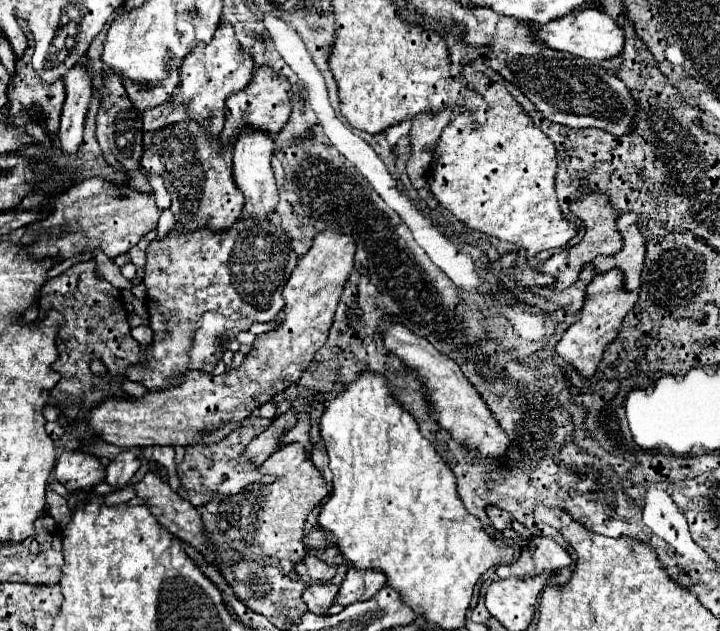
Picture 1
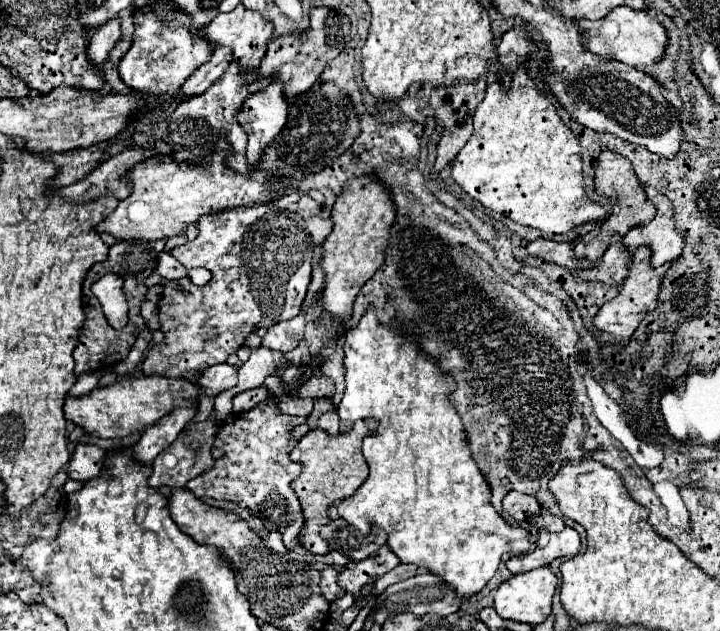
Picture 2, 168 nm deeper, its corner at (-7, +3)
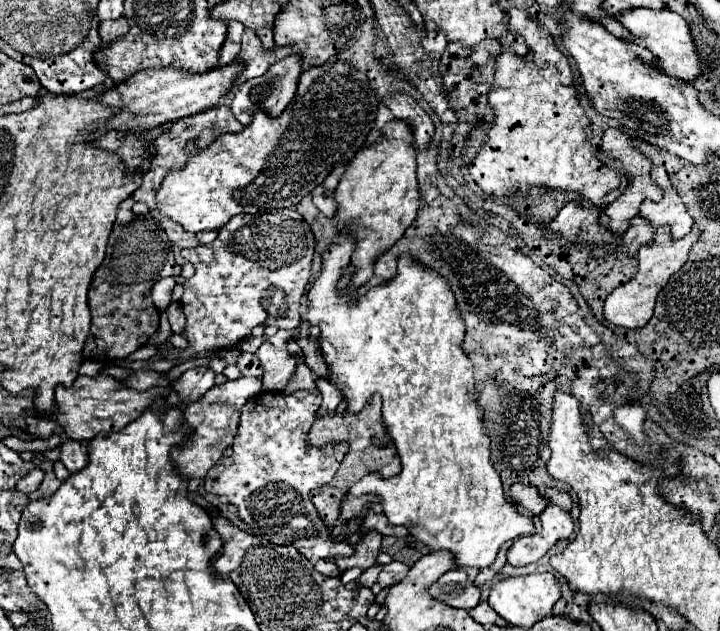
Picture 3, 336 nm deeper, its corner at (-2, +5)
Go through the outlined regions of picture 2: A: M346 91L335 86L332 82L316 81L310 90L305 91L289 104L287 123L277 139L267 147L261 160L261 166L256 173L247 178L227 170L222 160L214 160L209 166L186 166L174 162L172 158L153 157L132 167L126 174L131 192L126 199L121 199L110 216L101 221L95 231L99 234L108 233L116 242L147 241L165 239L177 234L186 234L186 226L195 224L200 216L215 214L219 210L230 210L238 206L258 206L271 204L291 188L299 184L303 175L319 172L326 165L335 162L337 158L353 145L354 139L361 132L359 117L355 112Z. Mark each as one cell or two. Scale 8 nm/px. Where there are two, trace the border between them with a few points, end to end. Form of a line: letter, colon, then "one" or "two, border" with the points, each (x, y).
A: one

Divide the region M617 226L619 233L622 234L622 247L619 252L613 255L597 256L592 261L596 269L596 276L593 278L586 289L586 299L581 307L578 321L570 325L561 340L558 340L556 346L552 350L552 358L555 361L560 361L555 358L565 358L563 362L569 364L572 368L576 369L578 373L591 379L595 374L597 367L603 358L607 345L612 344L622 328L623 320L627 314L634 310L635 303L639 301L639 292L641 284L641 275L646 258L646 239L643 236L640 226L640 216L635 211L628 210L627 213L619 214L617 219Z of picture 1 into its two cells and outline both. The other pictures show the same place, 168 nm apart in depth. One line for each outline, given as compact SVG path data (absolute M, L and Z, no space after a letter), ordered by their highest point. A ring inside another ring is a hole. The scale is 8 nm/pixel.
M635 211L619 214L617 219L619 233L622 234L622 247L613 255L597 256L592 261L596 273L619 268L624 273L625 289L638 290L646 258L646 239L640 226L640 216Z
M613 268L613 270L608 270L608 272L596 273L593 281L587 286L586 299L581 307L578 321L575 324L570 325L567 331L564 331L561 340L558 340L558 343L552 350L551 354L553 360L560 361L554 359L554 356L555 358L565 358L563 362L576 369L581 376L587 379L593 377L603 358L607 345L612 344L612 342L617 339L622 328L623 320L631 310L634 310L635 303L639 301L638 290L629 291L625 289L624 281L624 273L619 271L619 268Z

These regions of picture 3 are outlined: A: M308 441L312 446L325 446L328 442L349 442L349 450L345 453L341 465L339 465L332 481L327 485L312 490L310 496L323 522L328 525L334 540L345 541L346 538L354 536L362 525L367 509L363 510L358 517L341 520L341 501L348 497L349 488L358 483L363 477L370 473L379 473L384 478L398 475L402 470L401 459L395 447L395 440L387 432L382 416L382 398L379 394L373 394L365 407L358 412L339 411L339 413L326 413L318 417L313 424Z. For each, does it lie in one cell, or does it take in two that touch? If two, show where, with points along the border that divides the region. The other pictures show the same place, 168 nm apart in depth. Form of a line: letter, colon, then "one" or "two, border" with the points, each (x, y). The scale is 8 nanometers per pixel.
A: one

